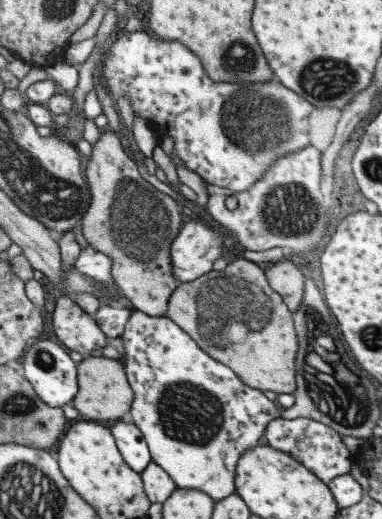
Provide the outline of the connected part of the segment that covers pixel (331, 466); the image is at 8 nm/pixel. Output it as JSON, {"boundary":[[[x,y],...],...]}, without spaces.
{"boundary":[[[279,417],[266,424],[263,436],[265,436],[268,446],[296,459],[325,485],[336,476],[347,474],[350,471],[352,454],[344,445],[341,435],[322,422],[308,418]]]}

